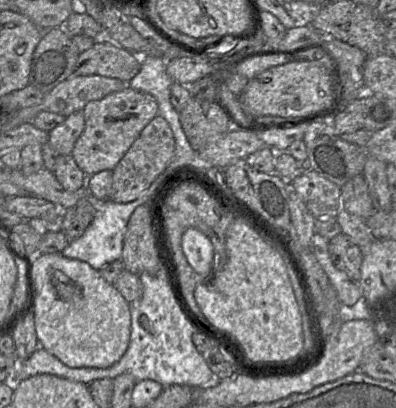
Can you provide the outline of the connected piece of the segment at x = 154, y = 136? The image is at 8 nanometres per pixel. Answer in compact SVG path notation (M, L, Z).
M157 115L146 125L113 169L113 183L108 200L116 203L128 203L136 200L167 169L174 154L175 140L171 127L162 116Z

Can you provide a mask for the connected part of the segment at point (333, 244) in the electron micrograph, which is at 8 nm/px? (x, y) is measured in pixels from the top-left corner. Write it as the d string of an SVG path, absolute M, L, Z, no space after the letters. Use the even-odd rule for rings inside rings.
M340 233L328 241L328 251L337 269L345 272L352 281L360 281L363 248L356 245L345 234Z

